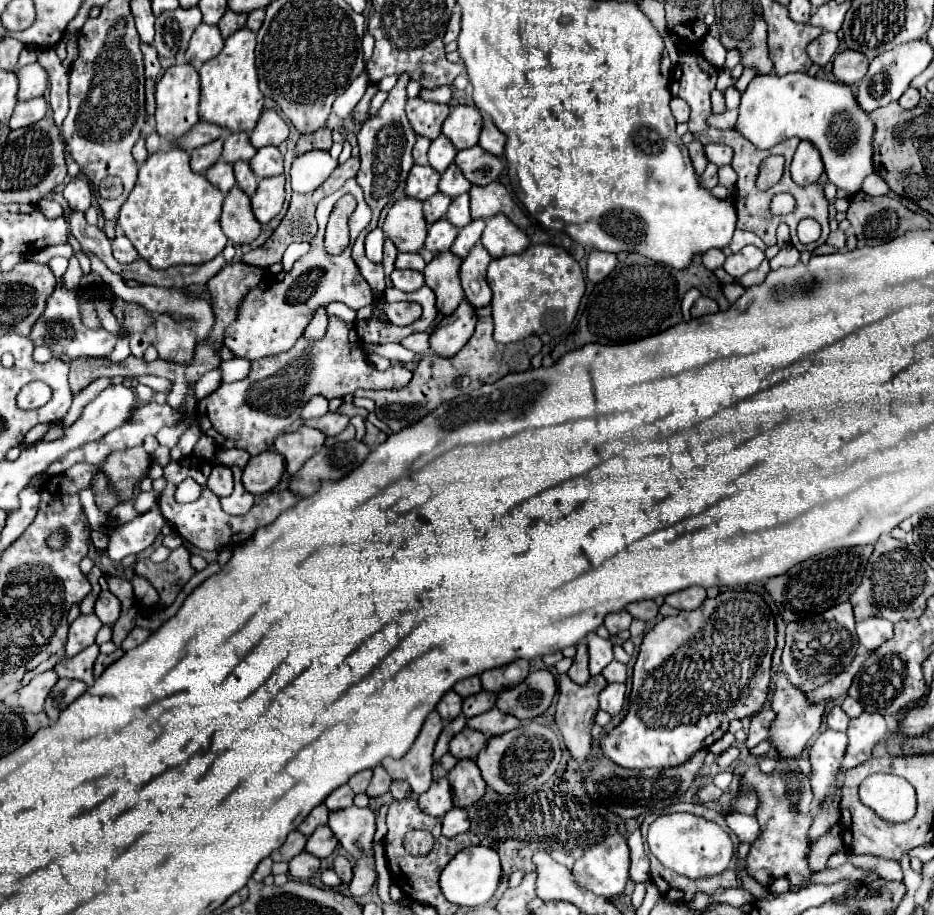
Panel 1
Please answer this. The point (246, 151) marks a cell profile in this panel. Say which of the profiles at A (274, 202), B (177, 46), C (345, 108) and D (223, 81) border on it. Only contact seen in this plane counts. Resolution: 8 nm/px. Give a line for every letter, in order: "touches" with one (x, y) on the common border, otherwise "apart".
A: apart
B: apart
C: apart
D: touches (238, 131)

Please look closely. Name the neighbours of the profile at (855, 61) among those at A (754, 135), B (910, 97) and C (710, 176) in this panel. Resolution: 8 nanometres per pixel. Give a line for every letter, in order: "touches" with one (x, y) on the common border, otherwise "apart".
A: touches (844, 83)
B: apart
C: apart

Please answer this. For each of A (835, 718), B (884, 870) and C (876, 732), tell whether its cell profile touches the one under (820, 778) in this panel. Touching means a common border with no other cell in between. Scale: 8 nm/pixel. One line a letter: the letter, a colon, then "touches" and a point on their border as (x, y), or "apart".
A: touches (837, 731)
B: apart
C: touches (845, 751)

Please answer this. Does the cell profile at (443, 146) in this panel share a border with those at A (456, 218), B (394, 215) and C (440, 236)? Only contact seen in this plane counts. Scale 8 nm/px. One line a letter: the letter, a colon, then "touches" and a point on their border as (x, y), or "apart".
A: apart
B: apart
C: apart

